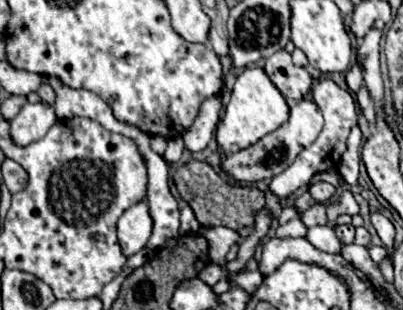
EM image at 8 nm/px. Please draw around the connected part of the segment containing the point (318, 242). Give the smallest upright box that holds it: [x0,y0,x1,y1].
[306,227,342,255]

